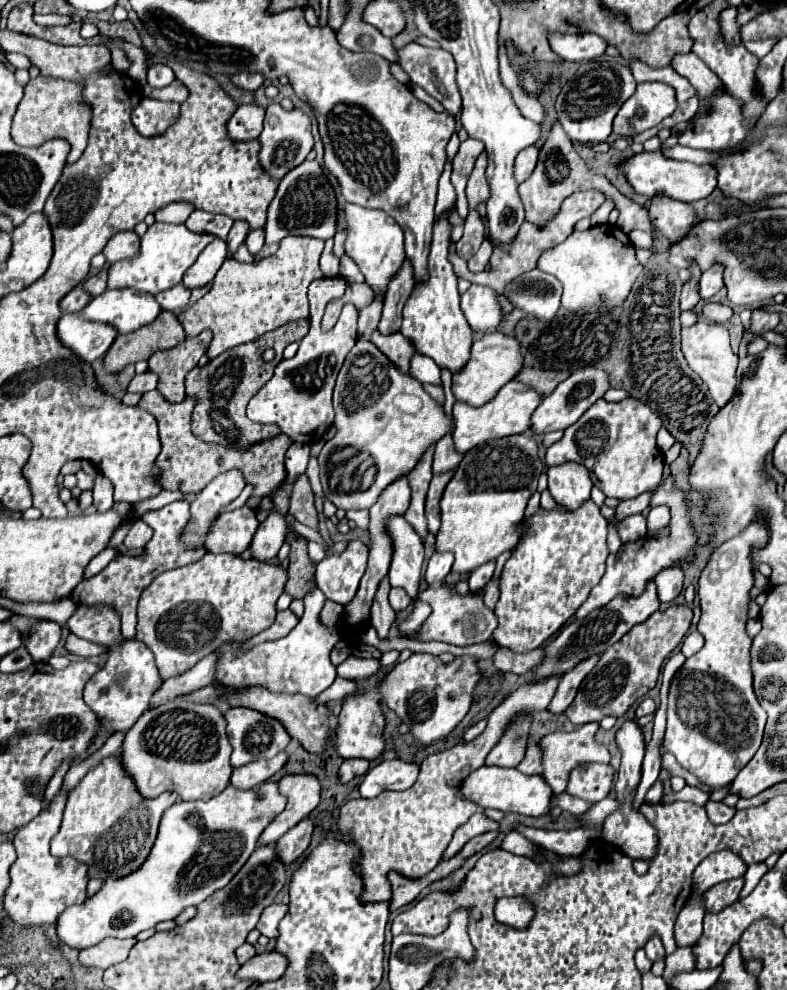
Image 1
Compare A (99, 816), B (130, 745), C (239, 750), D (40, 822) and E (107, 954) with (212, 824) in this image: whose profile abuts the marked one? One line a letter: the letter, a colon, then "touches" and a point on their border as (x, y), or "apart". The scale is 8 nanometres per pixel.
A: touches (150, 848)
B: touches (204, 800)
C: apart
D: touches (68, 907)
E: touches (108, 937)

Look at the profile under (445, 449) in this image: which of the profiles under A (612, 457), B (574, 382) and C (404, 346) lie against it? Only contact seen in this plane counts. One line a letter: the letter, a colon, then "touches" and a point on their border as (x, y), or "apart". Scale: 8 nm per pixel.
A: apart
B: apart
C: apart

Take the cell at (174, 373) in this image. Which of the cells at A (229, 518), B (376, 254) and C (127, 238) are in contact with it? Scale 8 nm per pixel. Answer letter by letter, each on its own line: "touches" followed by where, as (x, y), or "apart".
A: apart
B: apart
C: apart

